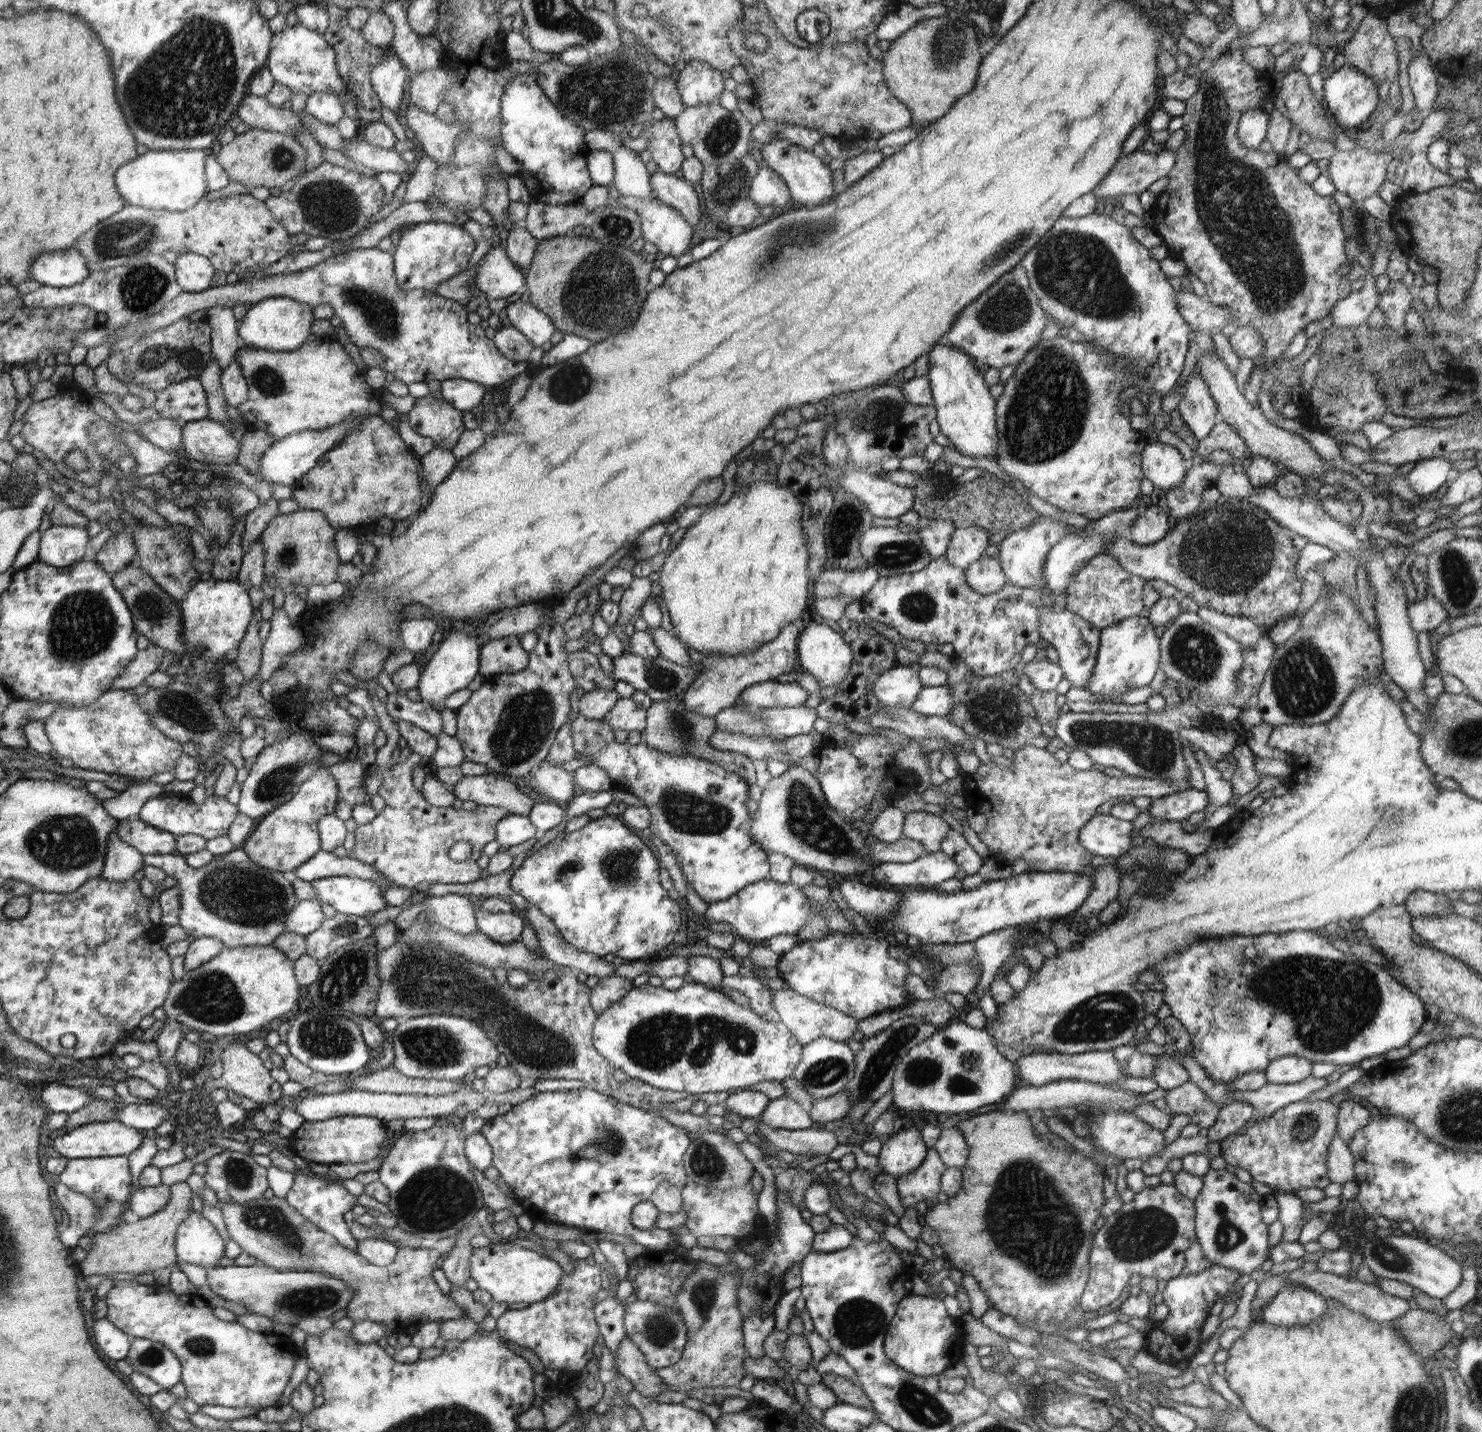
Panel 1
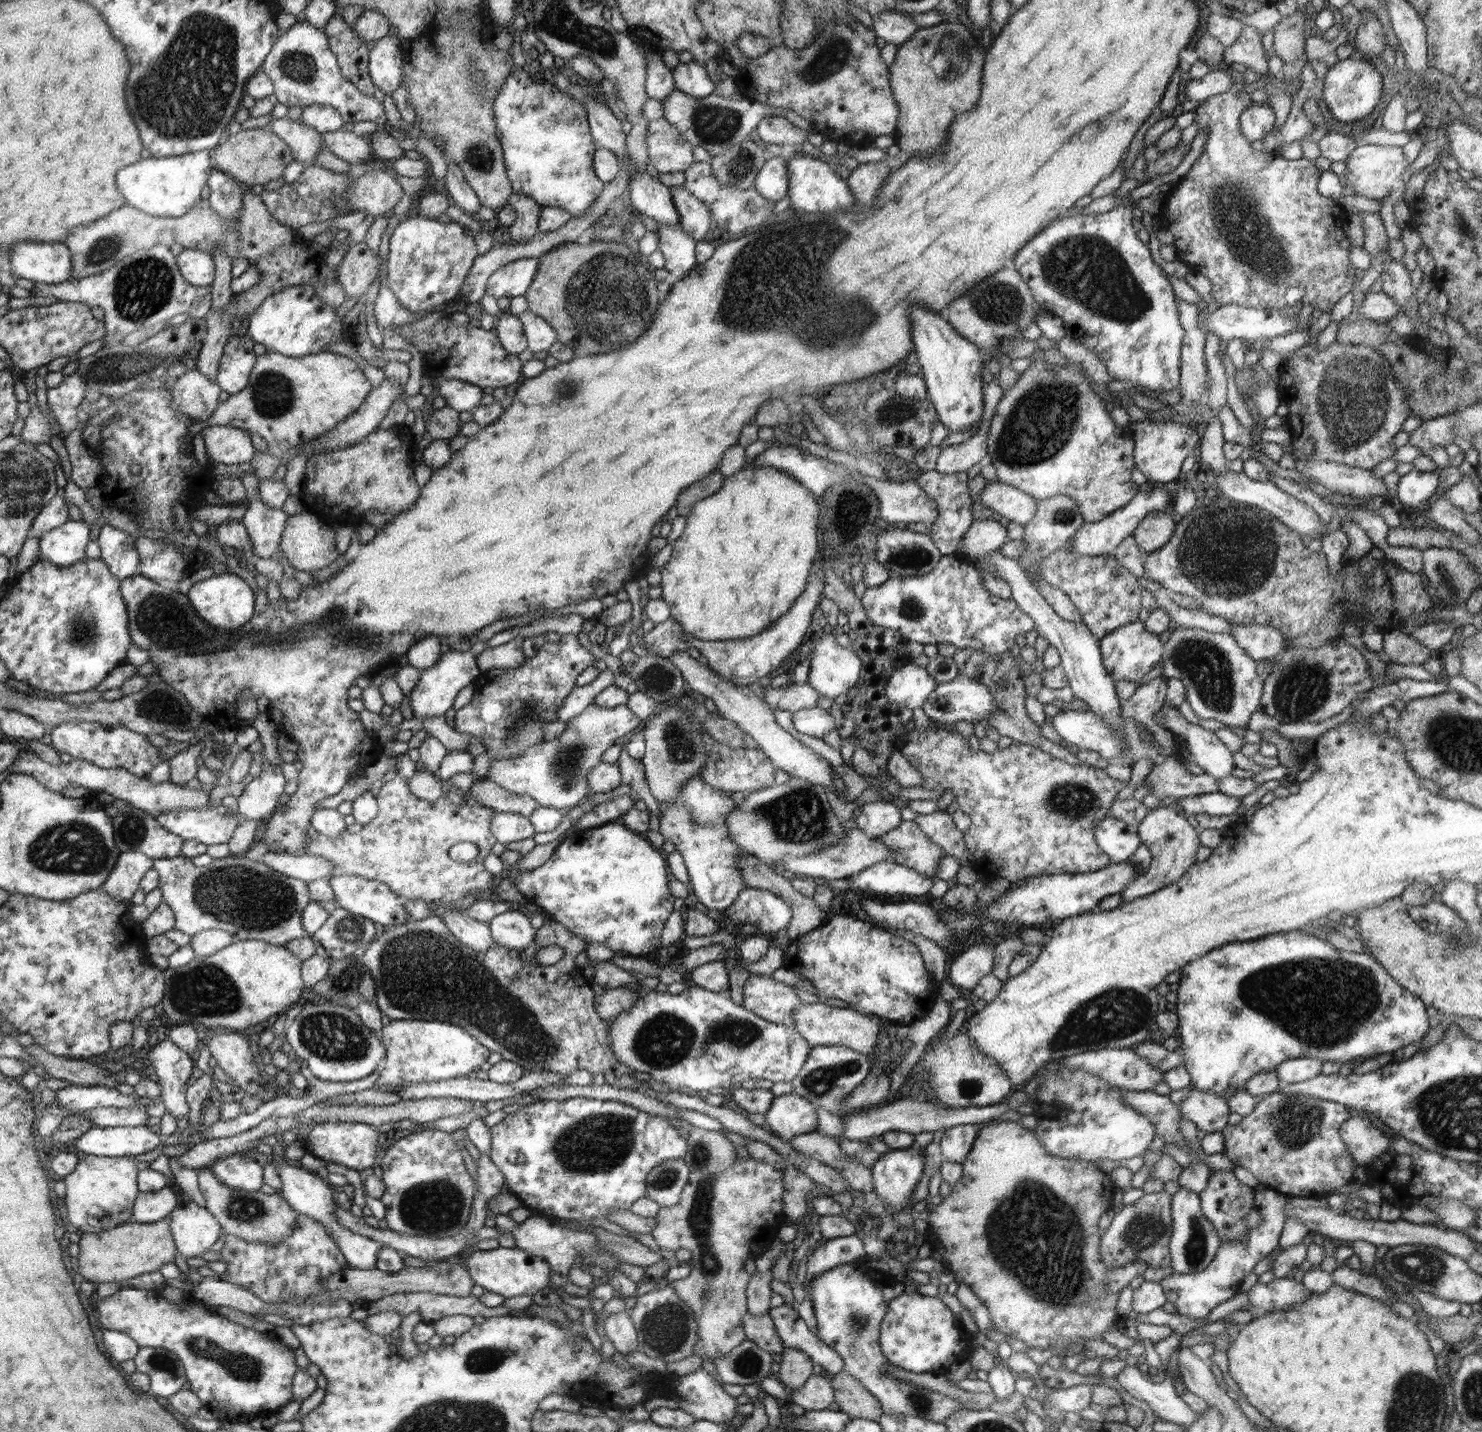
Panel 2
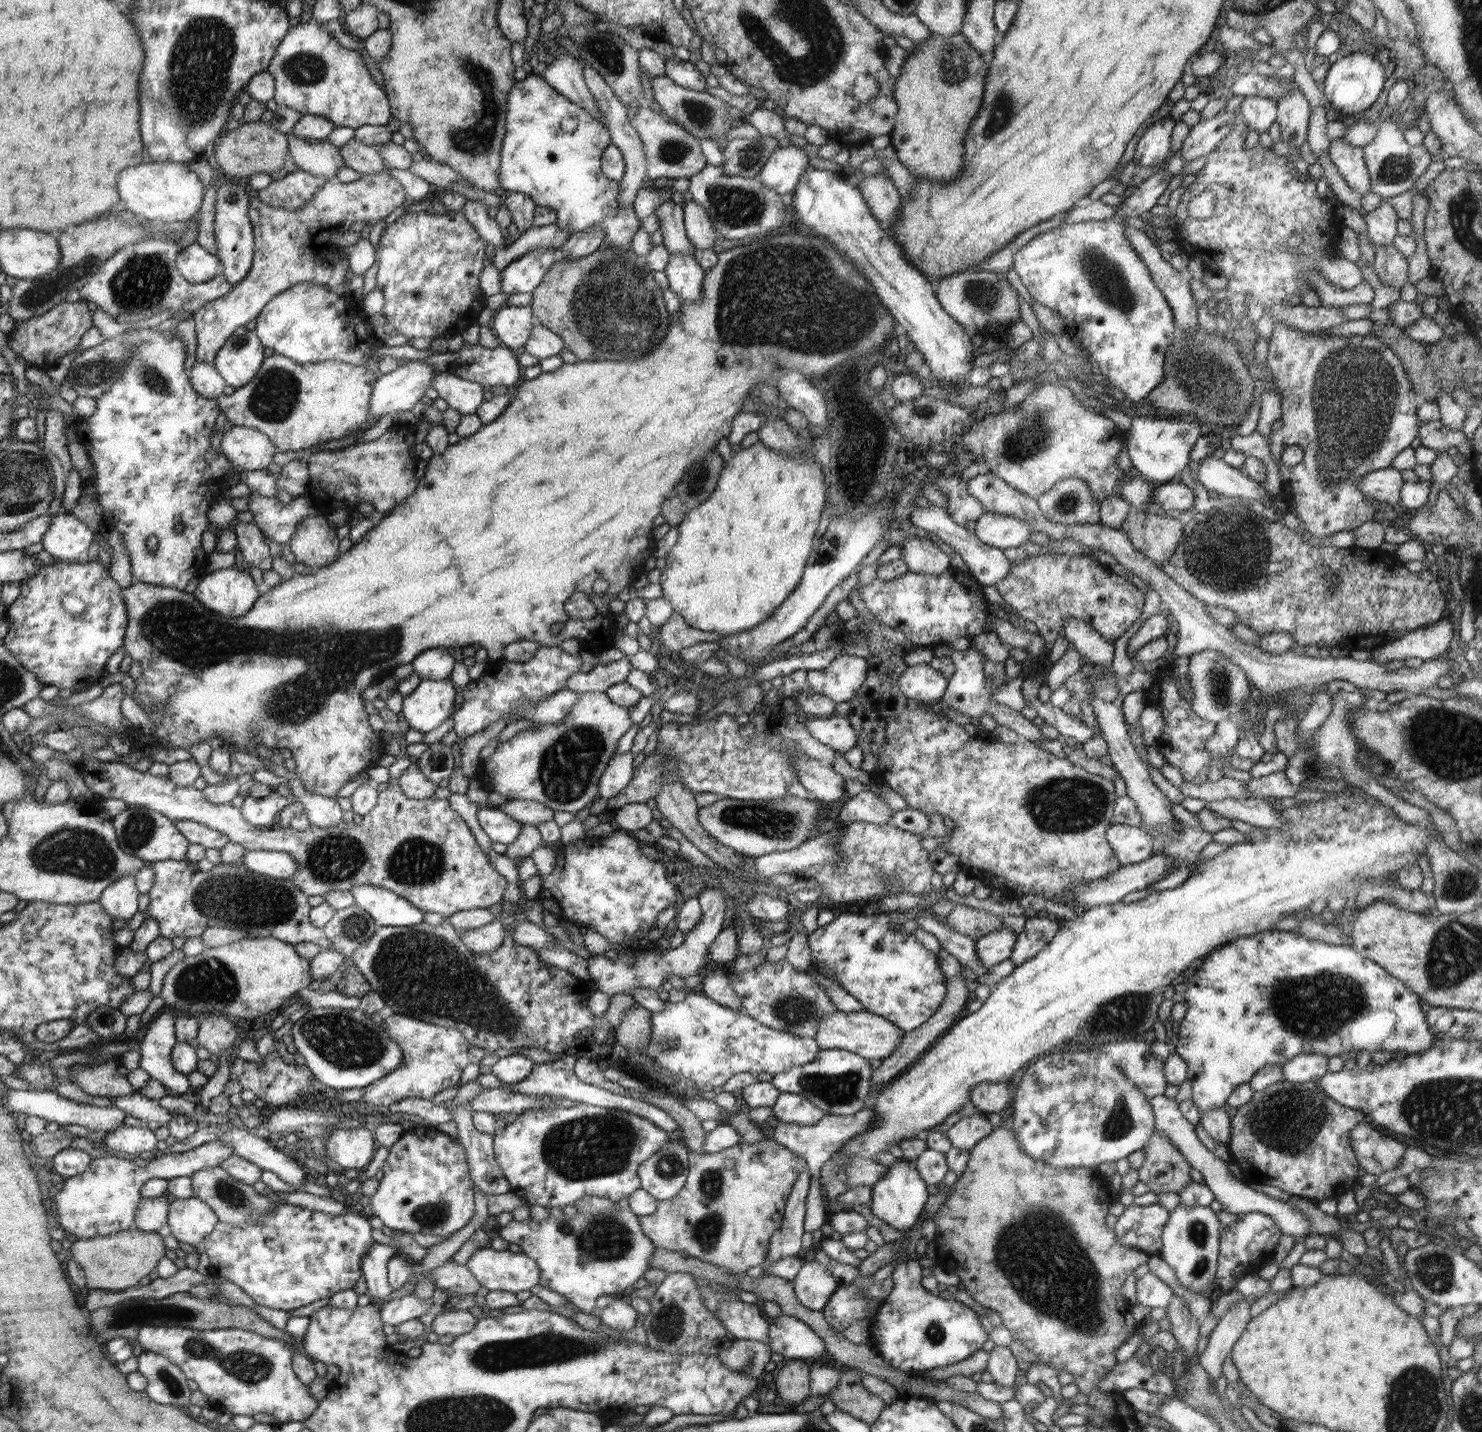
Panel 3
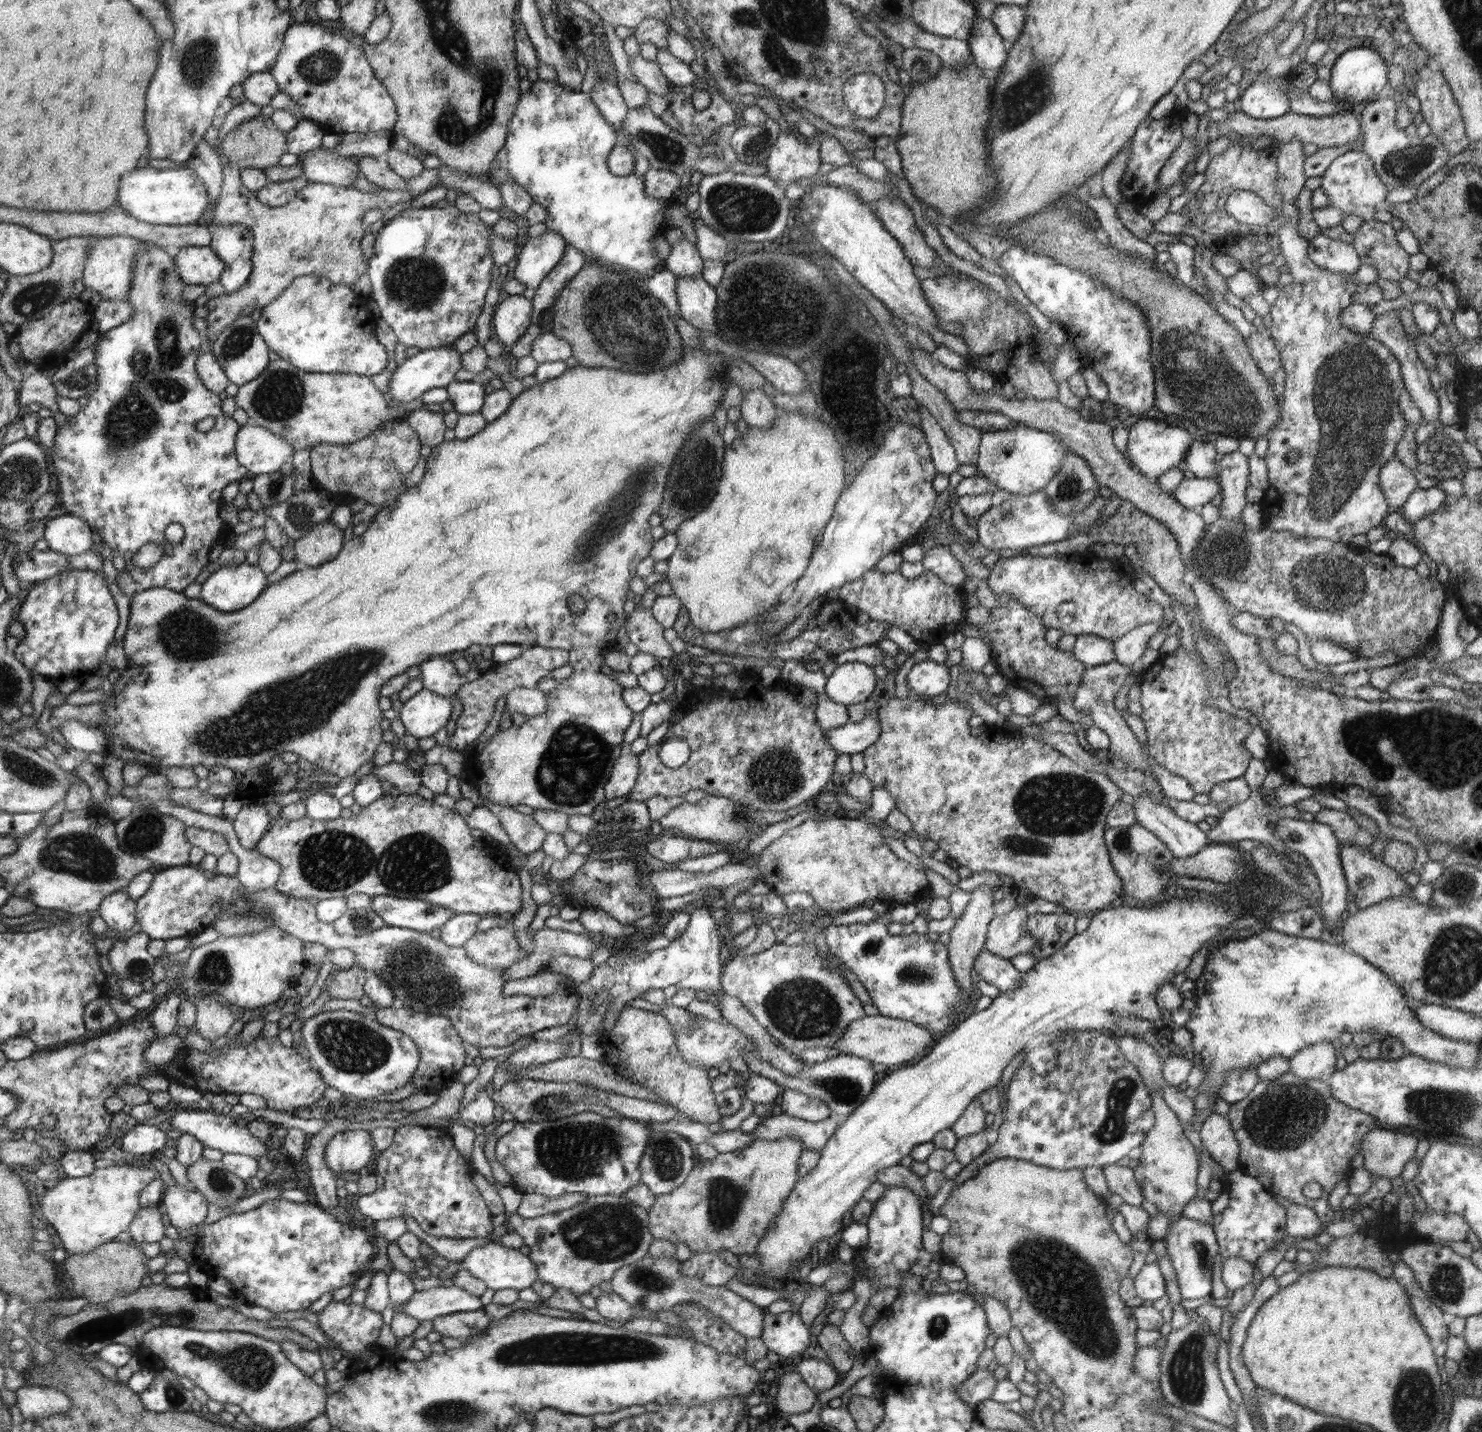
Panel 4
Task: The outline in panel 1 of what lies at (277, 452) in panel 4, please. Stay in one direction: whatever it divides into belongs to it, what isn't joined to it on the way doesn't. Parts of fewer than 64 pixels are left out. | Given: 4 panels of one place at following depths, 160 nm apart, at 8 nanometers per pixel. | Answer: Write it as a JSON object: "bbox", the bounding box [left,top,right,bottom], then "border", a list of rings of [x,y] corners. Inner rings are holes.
{"bbox":[182,419,240,464],"border":[[[204,419],[182,424],[185,457],[204,463],[230,464],[240,452],[237,438],[223,423]]]}

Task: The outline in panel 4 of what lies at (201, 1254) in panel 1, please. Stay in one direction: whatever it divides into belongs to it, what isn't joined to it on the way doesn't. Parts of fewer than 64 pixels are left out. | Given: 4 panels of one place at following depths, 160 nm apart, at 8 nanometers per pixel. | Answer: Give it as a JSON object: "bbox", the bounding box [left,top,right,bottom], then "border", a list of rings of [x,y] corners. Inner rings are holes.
{"bbox":[160,1186,208,1232],"border":[[[183,1186],[166,1187],[160,1208],[168,1215],[170,1223],[178,1232],[201,1225],[208,1216],[206,1199],[198,1192],[188,1192]]]}

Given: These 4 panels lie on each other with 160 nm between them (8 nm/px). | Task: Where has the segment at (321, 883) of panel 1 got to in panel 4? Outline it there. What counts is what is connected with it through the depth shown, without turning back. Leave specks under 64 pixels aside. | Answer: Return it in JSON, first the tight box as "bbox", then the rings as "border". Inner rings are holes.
{"bbox":[370,895,457,933],"border":[[[394,895],[373,896],[370,907],[388,926],[429,933],[433,928],[441,928],[449,918],[457,915],[445,906]]]}

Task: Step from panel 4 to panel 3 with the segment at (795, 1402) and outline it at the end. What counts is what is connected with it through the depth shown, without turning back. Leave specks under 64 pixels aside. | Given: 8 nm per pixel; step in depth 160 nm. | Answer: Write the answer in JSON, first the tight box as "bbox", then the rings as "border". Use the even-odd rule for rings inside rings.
{"bbox":[774,1359,808,1408],"border":[[[788,1359],[784,1367],[774,1379],[777,1394],[788,1402],[799,1404],[804,1408],[804,1400],[808,1396],[808,1364],[805,1359]]]}

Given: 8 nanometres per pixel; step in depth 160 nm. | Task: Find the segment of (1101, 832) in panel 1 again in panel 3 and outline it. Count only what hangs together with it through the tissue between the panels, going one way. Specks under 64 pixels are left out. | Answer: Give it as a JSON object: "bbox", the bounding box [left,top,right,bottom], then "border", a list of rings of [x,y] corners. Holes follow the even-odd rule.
{"bbox":[1105,823,1157,865],"border":[[[1111,823],[1105,837],[1122,865],[1144,862],[1152,856],[1152,850],[1157,847],[1153,836],[1142,827]]]}

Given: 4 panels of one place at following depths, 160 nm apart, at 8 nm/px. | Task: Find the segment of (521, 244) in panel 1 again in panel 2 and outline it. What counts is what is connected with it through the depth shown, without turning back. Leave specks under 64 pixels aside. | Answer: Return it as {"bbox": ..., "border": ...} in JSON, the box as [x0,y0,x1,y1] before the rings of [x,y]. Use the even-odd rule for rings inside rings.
{"bbox":[509,192,541,242],"border":[[[514,192],[510,197],[510,205],[516,212],[516,220],[509,227],[512,242],[526,242],[534,239],[538,231],[541,206],[528,195]]]}

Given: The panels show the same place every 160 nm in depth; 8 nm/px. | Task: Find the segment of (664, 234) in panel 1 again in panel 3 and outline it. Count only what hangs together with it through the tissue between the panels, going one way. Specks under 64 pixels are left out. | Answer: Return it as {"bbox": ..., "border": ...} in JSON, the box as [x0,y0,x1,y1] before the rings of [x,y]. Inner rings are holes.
{"bbox":[663,254,705,301],"border":[[[670,254],[670,262],[663,271],[670,287],[682,301],[701,301],[705,271],[688,254]]]}

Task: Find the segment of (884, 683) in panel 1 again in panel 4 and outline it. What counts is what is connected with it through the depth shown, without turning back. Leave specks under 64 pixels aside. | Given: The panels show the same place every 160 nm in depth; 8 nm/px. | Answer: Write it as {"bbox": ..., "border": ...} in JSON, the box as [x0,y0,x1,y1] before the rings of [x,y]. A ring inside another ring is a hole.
{"bbox":[907,658,951,697],"border":[[[929,658],[914,664],[907,680],[909,690],[914,690],[917,695],[935,697],[947,692],[951,676],[944,664]]]}

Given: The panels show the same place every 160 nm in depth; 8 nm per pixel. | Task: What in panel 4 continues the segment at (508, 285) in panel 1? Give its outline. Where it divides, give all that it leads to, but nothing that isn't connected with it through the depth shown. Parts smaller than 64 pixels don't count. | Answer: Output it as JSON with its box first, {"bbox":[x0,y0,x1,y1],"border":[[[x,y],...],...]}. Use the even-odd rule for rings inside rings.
{"bbox":[514,231,566,289],"border":[[[553,231],[530,237],[514,261],[514,278],[527,288],[536,289],[544,277],[560,263],[566,252],[566,245],[562,236]]]}

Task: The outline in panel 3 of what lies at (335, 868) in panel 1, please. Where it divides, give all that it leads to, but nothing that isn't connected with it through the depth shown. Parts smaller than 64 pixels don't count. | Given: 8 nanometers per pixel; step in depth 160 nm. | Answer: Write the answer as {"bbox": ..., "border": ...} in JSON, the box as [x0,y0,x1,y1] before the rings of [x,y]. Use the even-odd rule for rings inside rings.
{"bbox":[242,850,299,879],"border":[[[271,850],[245,851],[242,864],[258,874],[283,879],[293,878],[299,869],[299,862],[293,856]]]}

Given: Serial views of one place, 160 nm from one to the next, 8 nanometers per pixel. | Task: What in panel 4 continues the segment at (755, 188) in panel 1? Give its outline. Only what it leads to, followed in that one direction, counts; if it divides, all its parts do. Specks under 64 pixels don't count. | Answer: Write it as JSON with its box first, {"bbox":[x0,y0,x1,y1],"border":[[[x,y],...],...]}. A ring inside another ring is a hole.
{"bbox":[764,132,820,190],"border":[[[781,132],[772,145],[764,162],[767,175],[782,190],[801,178],[810,178],[820,168],[818,141],[804,139],[802,142],[792,133]]]}

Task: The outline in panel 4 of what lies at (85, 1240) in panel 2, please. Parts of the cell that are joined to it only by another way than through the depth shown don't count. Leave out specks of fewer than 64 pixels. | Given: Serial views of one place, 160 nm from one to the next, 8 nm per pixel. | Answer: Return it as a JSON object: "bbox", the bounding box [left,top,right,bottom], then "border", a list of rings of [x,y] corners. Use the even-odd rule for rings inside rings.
{"bbox":[63,1241,148,1305],"border":[[[120,1241],[107,1242],[85,1253],[67,1254],[63,1270],[72,1278],[78,1298],[88,1300],[89,1304],[106,1305],[114,1298],[128,1296],[140,1289],[142,1278],[148,1274],[144,1252],[134,1244]]]}

